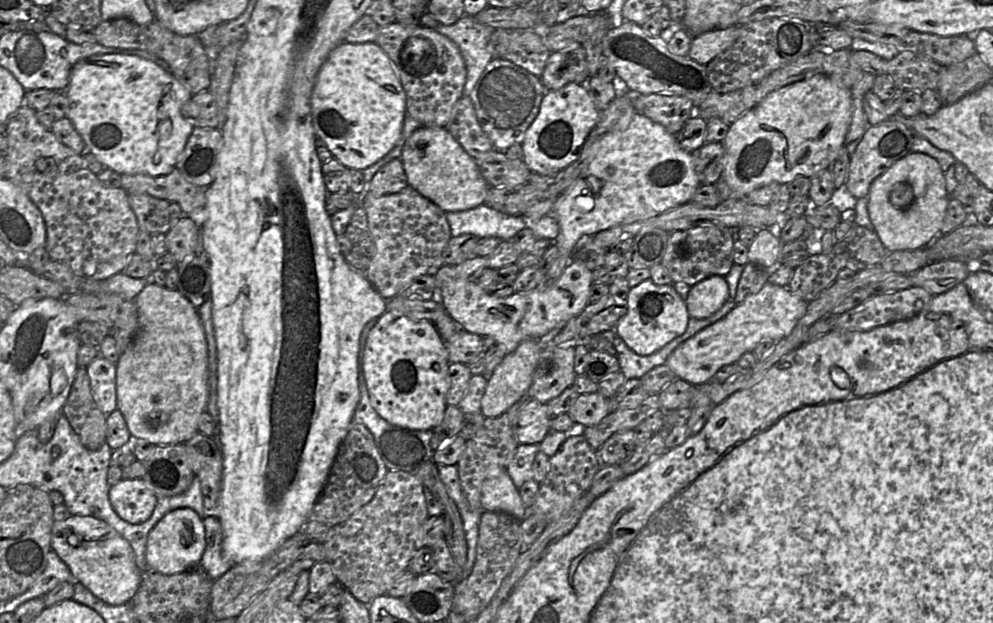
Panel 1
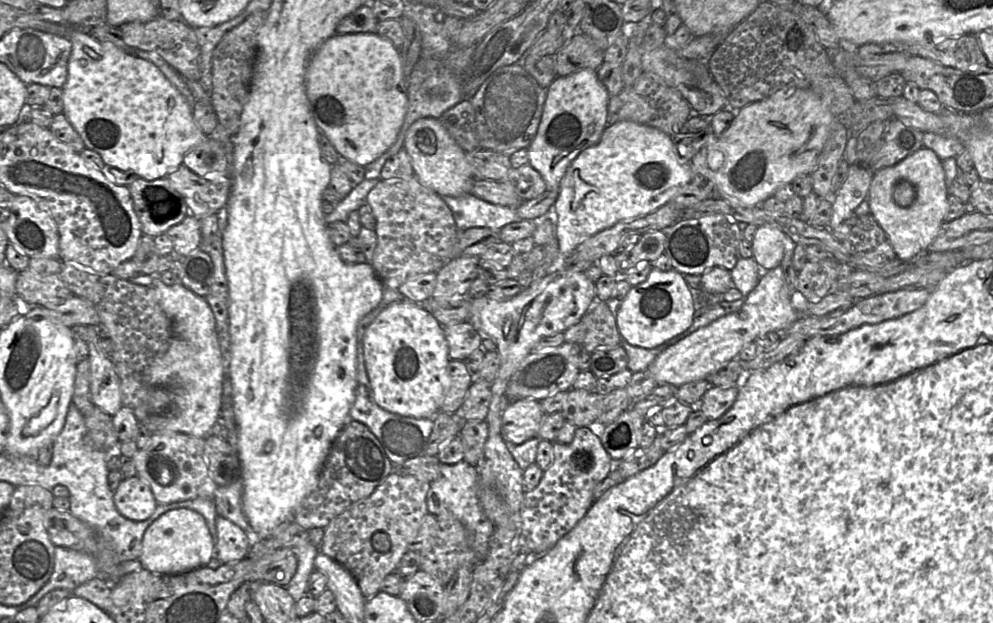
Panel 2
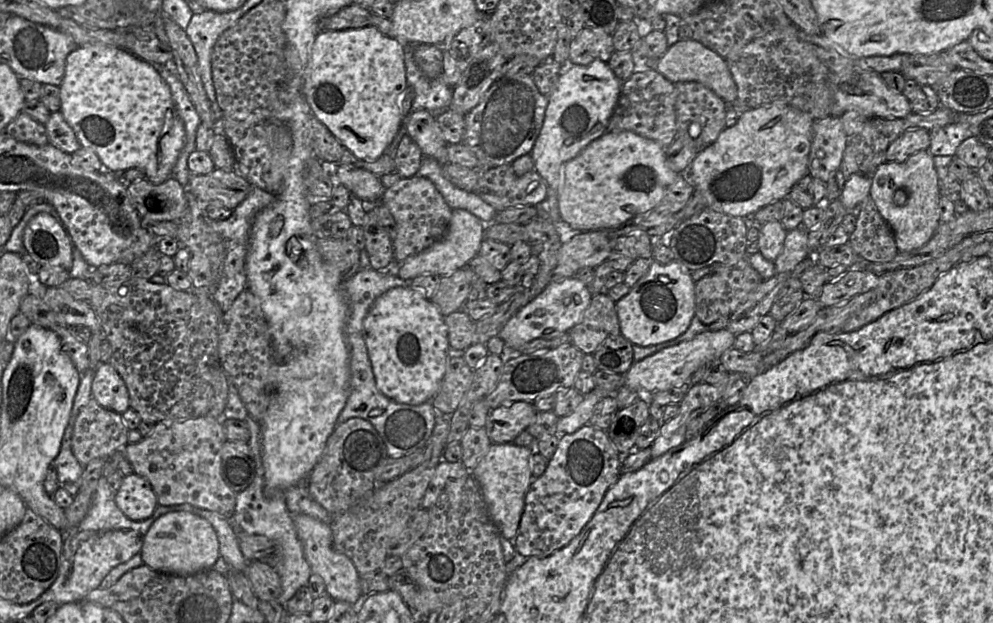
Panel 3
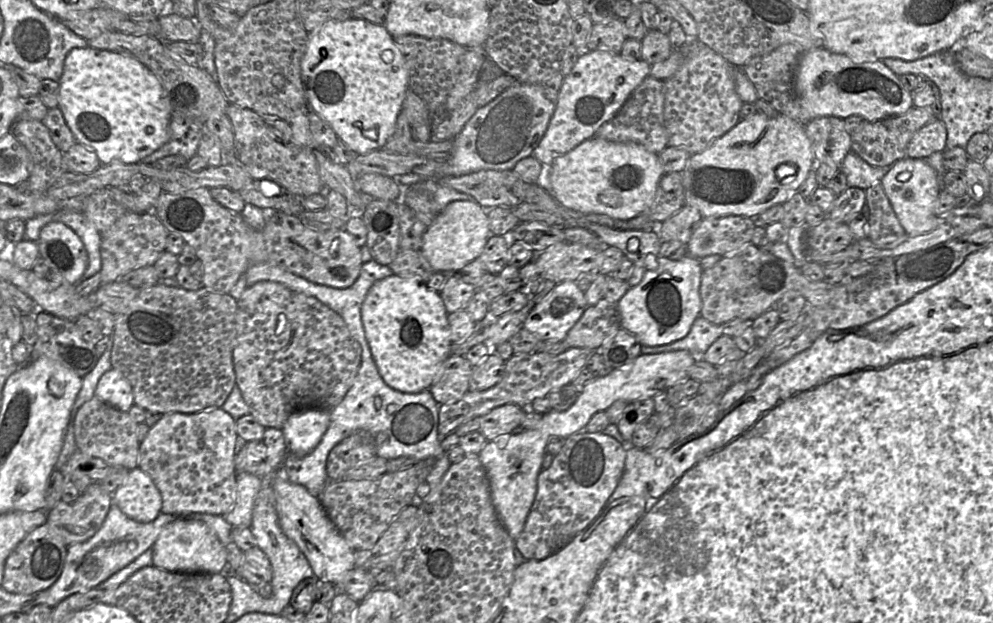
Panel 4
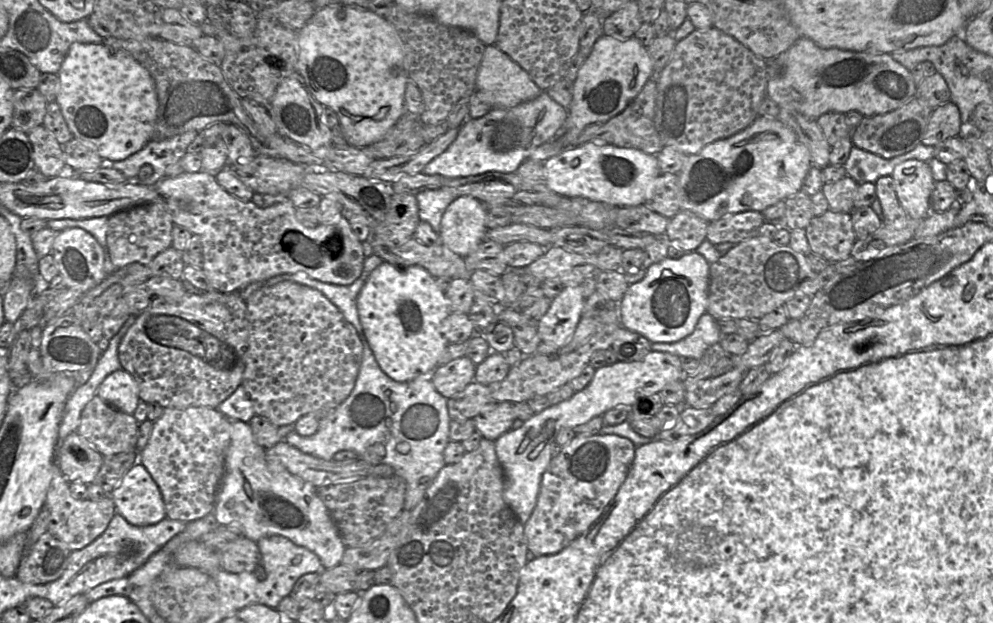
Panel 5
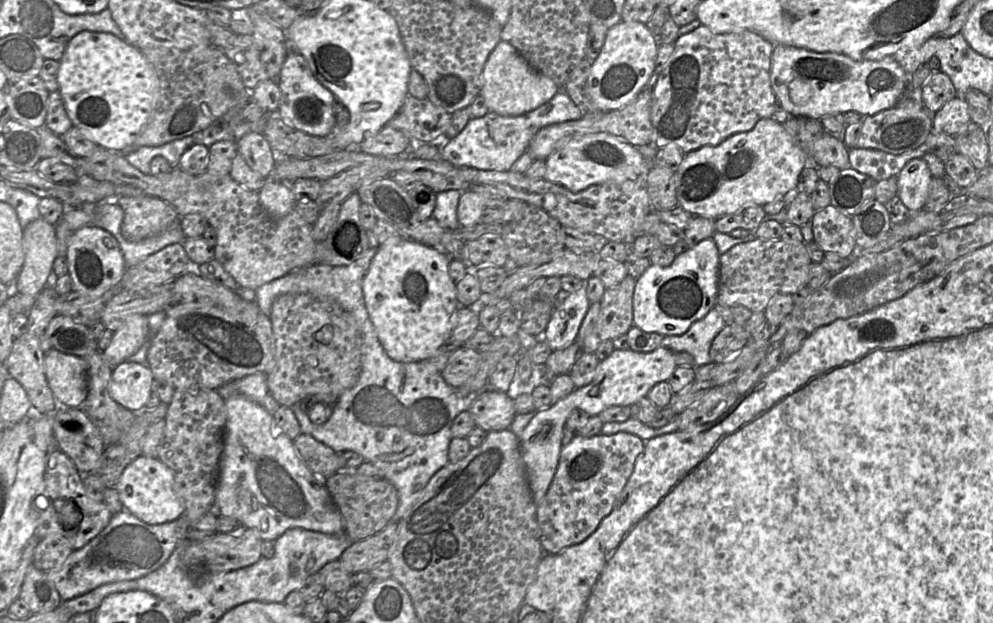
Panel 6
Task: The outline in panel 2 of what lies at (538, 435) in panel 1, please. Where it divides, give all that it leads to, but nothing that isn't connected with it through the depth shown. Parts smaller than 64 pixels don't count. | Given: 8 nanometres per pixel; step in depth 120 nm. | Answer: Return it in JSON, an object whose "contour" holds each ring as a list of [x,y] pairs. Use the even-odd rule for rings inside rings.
{"contour":[[[541,401],[510,402],[502,412],[502,438],[508,445],[520,445],[537,437],[544,415]]]}

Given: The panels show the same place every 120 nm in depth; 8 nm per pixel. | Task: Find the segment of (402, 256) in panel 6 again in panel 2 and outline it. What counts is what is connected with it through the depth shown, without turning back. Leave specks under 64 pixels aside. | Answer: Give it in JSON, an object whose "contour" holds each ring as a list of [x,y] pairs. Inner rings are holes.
{"contour":[[[411,301],[383,309],[365,332],[364,360],[375,402],[382,409],[435,421],[448,390],[450,358],[444,327],[432,314]]]}

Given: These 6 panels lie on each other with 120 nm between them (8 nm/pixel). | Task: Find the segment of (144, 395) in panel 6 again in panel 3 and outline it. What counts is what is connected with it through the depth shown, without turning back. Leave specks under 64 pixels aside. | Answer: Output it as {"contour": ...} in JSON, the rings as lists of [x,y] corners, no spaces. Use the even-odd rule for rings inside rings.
{"contour":[[[109,362],[100,363],[96,367],[91,394],[100,406],[119,414],[124,413],[130,407],[127,386]]]}

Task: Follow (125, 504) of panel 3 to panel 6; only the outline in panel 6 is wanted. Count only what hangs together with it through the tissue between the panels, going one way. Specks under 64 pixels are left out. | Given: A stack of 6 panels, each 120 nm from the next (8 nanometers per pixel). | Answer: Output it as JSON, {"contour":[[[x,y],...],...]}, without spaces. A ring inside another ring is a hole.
{"contour":[[[140,455],[123,471],[115,489],[118,491],[124,510],[150,525],[175,521],[185,513],[184,501],[174,492],[174,474],[157,457]]]}

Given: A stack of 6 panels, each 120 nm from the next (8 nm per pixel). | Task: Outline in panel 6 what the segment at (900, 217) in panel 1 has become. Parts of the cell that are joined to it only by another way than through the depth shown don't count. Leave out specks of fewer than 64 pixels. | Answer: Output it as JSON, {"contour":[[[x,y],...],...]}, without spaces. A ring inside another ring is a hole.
{"contour":[[[923,158],[911,159],[897,175],[897,195],[912,213],[924,208],[932,178]]]}

